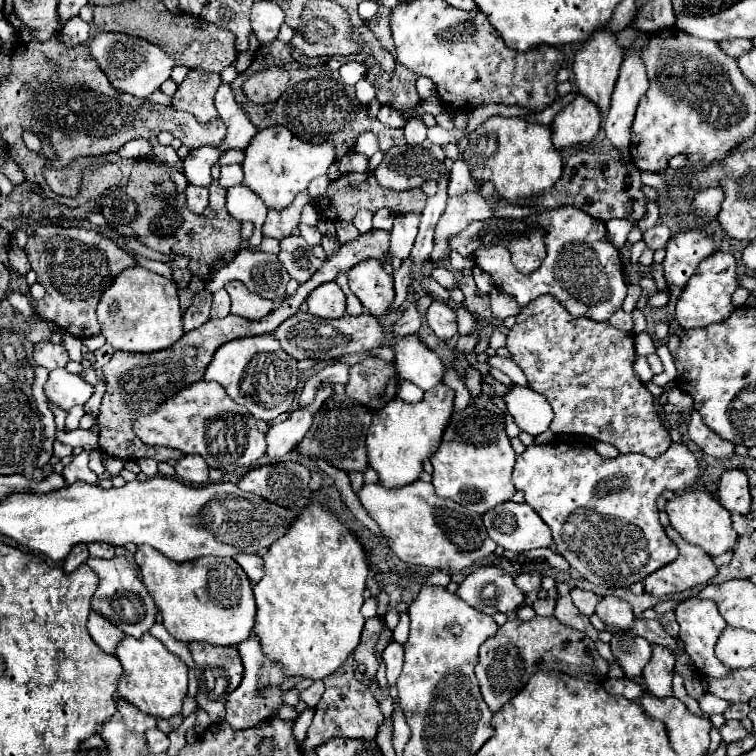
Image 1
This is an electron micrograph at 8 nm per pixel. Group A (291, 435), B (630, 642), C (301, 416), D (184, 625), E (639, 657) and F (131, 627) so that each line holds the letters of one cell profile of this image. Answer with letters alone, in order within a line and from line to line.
A C
B E
D
F

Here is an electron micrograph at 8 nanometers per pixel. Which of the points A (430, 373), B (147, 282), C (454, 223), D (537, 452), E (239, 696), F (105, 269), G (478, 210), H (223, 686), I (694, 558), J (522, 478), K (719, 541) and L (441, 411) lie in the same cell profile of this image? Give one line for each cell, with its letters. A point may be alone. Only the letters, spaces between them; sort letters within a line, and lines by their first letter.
A
B
C G
D J
E
F
H
I
K
L

